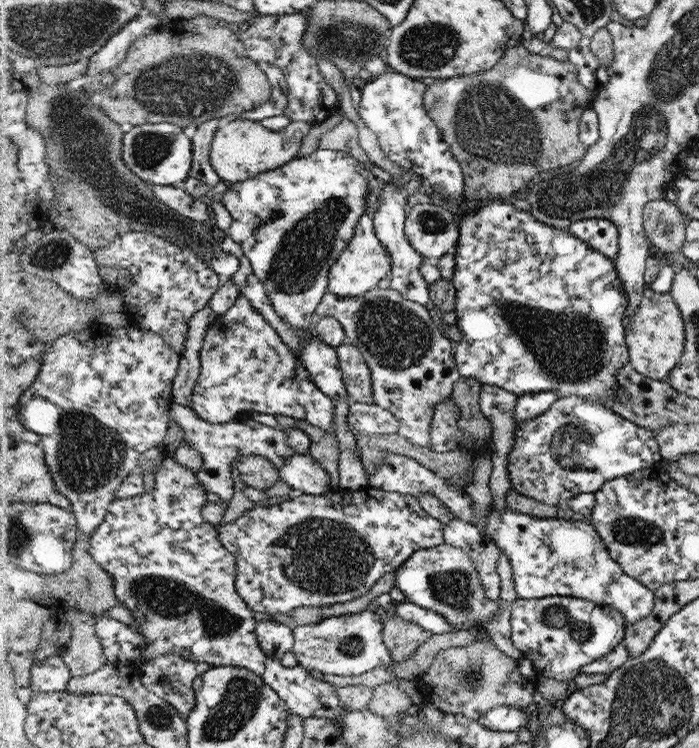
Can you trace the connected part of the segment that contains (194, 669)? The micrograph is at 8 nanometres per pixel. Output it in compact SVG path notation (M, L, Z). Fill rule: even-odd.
M165 654L145 662L141 668L143 684L147 689L166 697L181 714L190 716L199 704L195 682L214 666L179 654Z

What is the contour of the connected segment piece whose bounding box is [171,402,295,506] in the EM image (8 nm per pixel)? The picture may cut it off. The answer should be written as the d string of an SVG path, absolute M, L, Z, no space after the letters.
M177 402L173 406L171 418L185 433L185 438L180 442L179 447L184 443L190 443L202 453L204 466L197 471L198 478L205 484L208 492L219 494L227 506L236 494L234 460L241 462L246 455L258 455L267 458L278 469L284 466L295 453L295 450L287 443L287 434L280 427L270 427L254 419L214 424L204 420L193 408Z

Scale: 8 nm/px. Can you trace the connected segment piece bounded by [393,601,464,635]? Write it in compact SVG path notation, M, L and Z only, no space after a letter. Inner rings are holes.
M409 601L396 604L393 614L396 615L396 617L400 617L400 619L420 626L424 630L429 630L433 635L441 635L458 630L464 631L462 627L450 625L442 615L410 603Z

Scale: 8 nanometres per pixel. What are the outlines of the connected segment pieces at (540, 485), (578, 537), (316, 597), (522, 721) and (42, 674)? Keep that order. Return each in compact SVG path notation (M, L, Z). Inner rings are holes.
M578 395L559 397L548 411L544 411L540 416L518 423L513 430L513 445L507 454L507 469L511 488L516 492L538 500L544 505L558 505L561 502L568 502L570 498L582 493L595 493L607 481L630 473L641 471L642 469L652 467L663 462L661 457L660 445L657 443L656 434L649 429L642 428L641 425L634 424L633 421L626 420L620 413L614 412L607 405L596 403L593 400L584 399Z
M491 505L485 518L485 534L512 564L516 598L573 596L596 605L606 604L622 613L626 627L644 620L654 610L657 601L654 591L624 574L620 564L610 558L606 545L588 520L539 518L516 513L510 507L494 509Z
M363 486L358 490L340 487L334 489L334 491L327 492L327 494L310 495L297 493L297 495L292 495L291 498L279 504L267 507L258 505L248 509L234 523L228 523L219 528L221 542L237 557L239 571L237 580L238 593L246 600L246 605L254 609L255 612L266 612L266 614L276 614L278 610L280 612L288 612L288 610L294 610L294 608L300 608L300 606L326 606L327 609L334 606L334 604L350 602L350 600L354 600L359 596L364 596L382 576L390 572L395 573L418 550L445 544L444 530L445 525L437 517L430 516L420 506L419 500L415 496L398 492L386 492L383 489L377 489L372 486Z
M497 706L477 720L488 730L498 732L518 732L522 726L528 724L529 717L518 706Z
M62 652L37 661L33 668L32 689L34 694L63 692L72 681L73 672Z

